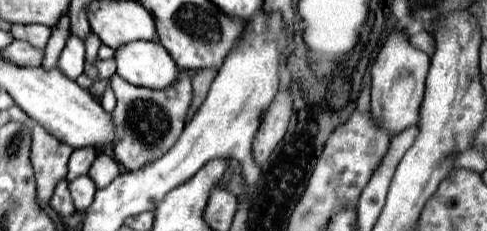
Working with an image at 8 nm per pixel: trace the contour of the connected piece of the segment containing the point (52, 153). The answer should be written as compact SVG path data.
M37 125L33 129L31 163L35 169L37 197L39 197L41 207L45 207L45 203L49 203L57 181L65 179L67 161L69 161L71 153L73 153L73 149L69 145L57 141L41 125Z

